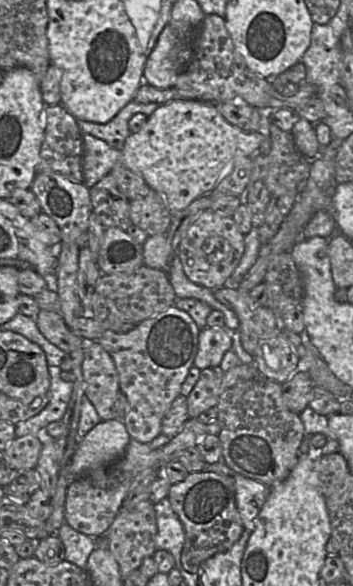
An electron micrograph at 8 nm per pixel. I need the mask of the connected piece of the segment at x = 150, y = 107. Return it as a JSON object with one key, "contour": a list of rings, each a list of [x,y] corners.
{"contour":[[[134,101],[126,104],[117,115],[107,123],[100,124],[89,121],[77,120],[82,133],[104,140],[111,147],[122,150],[126,138],[131,134],[129,120],[137,113],[151,115],[161,104],[158,103],[136,103]]]}

